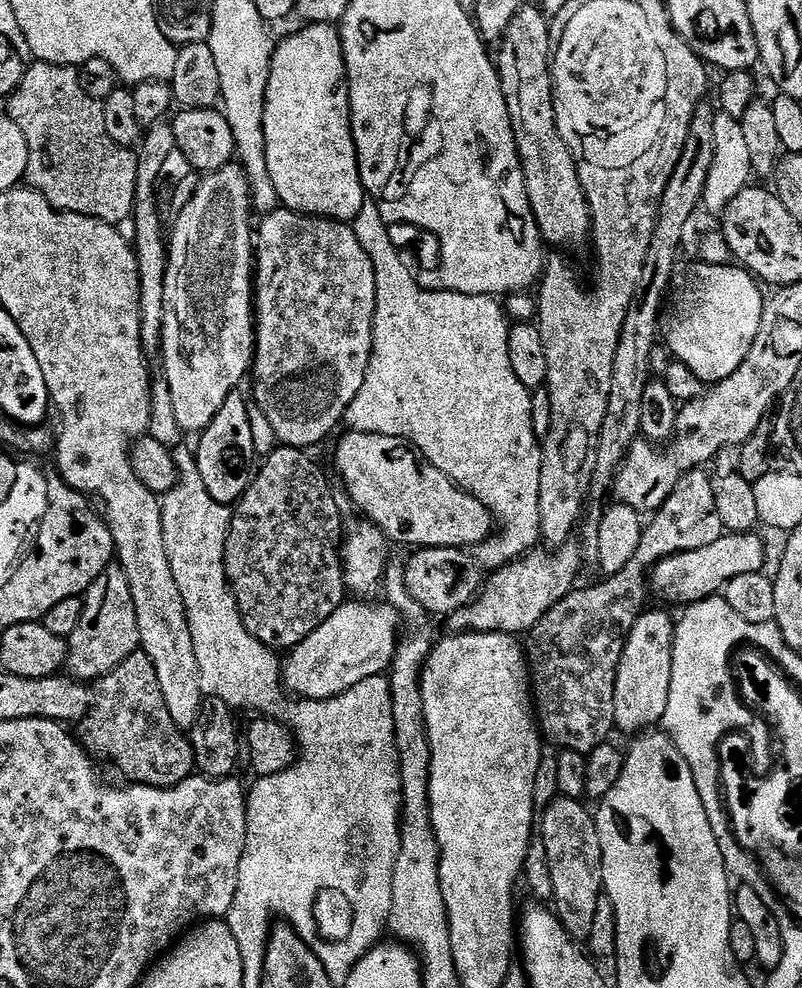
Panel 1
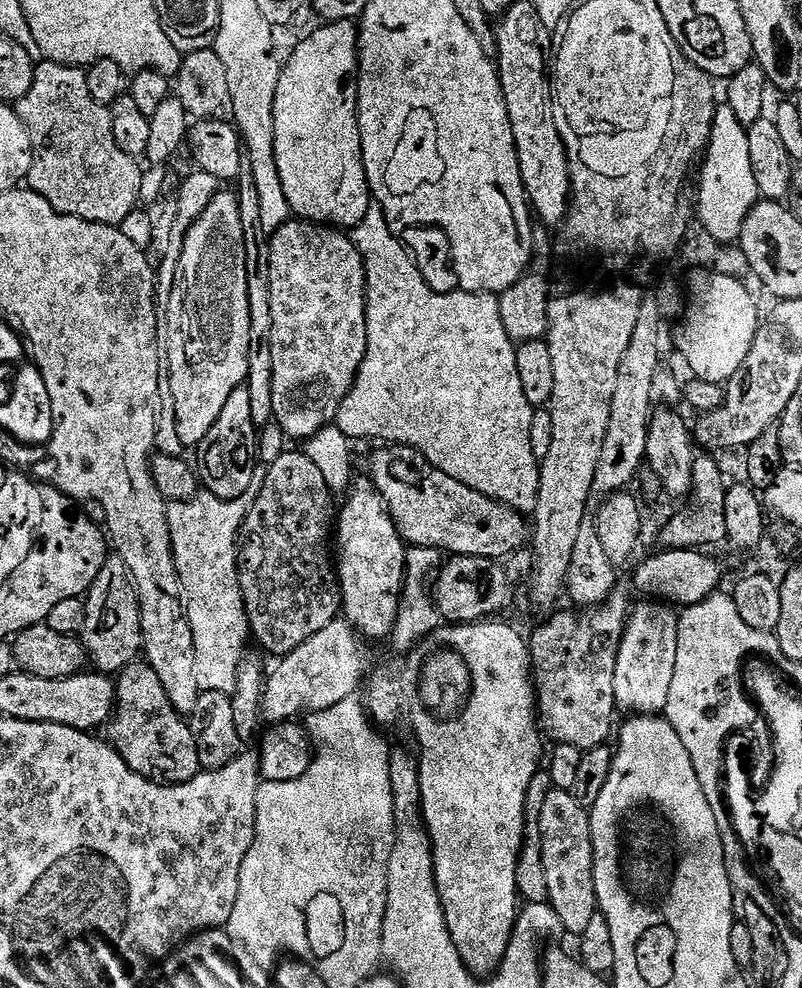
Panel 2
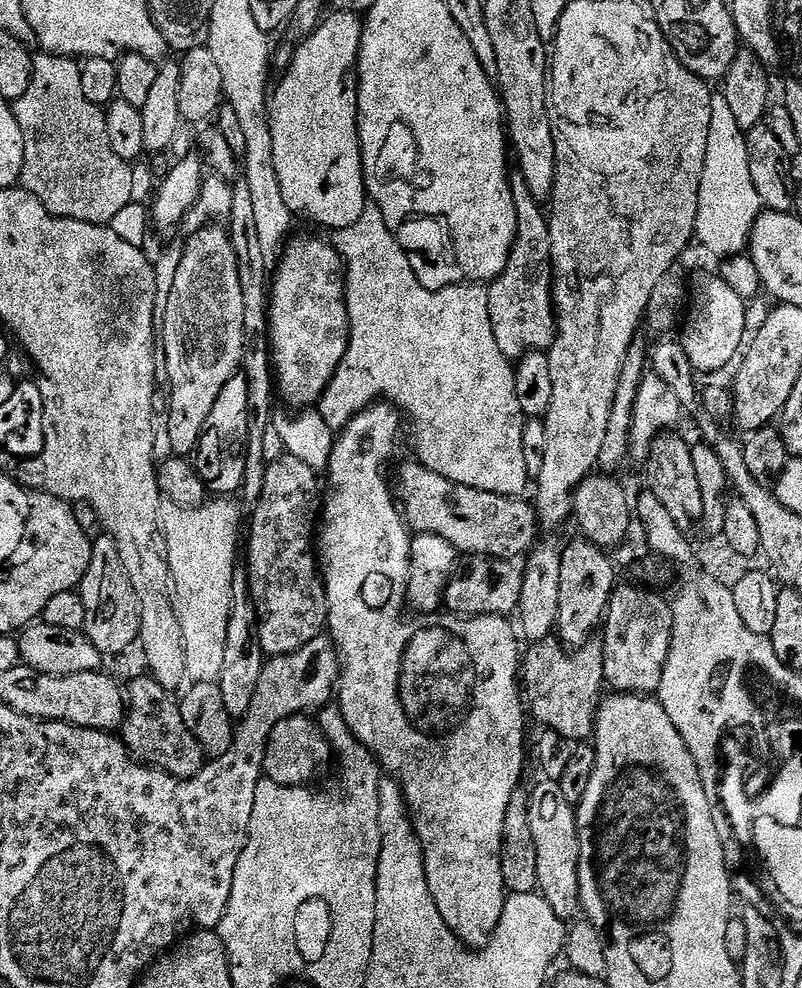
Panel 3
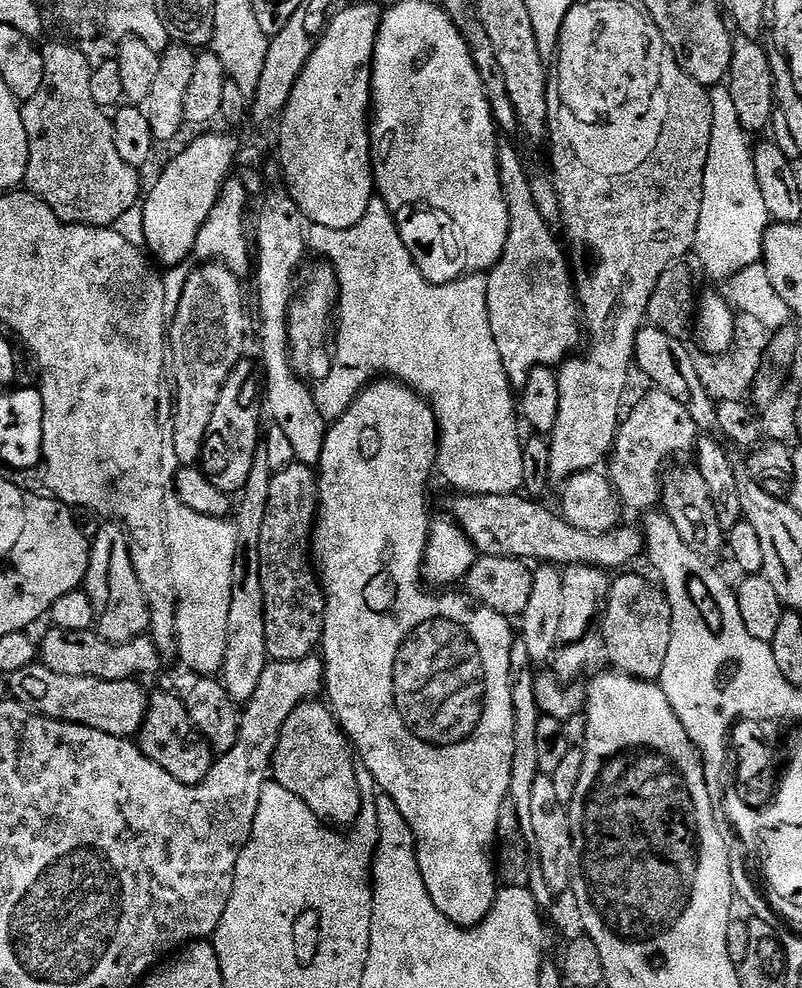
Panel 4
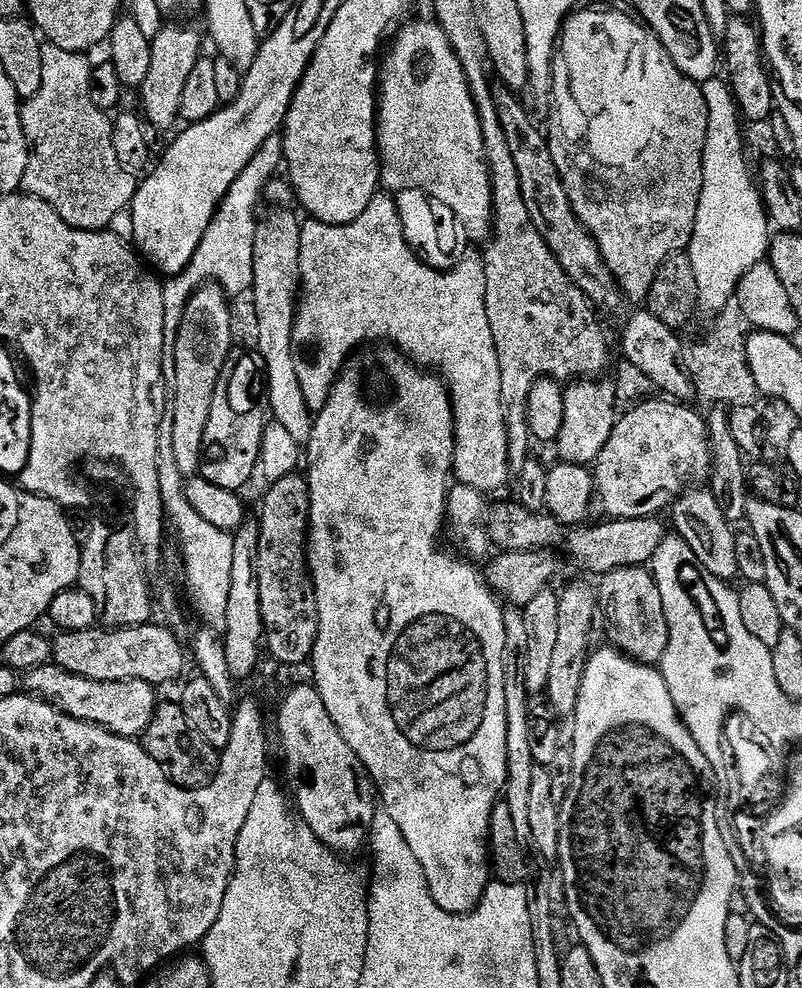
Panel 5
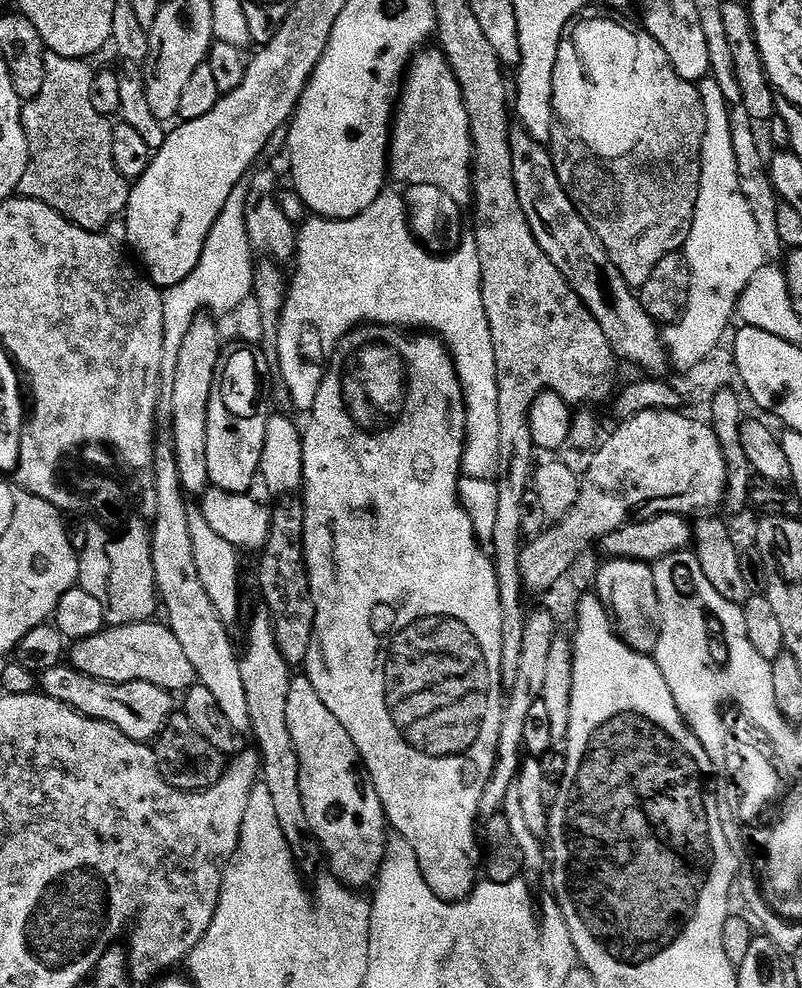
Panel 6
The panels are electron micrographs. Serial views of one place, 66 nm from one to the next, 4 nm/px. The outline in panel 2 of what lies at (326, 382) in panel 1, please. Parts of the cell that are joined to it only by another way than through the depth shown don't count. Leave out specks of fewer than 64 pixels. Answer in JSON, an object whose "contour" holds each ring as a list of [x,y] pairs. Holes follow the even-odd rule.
{"contour":[[[290,218],[276,232],[271,233],[267,241],[267,250],[269,254],[269,278],[270,278],[270,316],[273,318],[272,333],[268,338],[270,346],[272,370],[272,392],[273,392],[273,412],[272,419],[281,430],[285,437],[292,436],[299,442],[307,441],[308,437],[327,424],[333,423],[336,418],[336,411],[340,408],[340,403],[344,400],[346,394],[352,388],[356,381],[356,375],[362,364],[366,346],[368,345],[368,335],[366,334],[366,306],[368,299],[364,293],[366,284],[366,270],[362,262],[362,256],[358,254],[356,244],[352,241],[351,235],[347,231],[341,230],[335,226],[325,226],[314,224],[311,220],[301,220],[299,218]]]}

